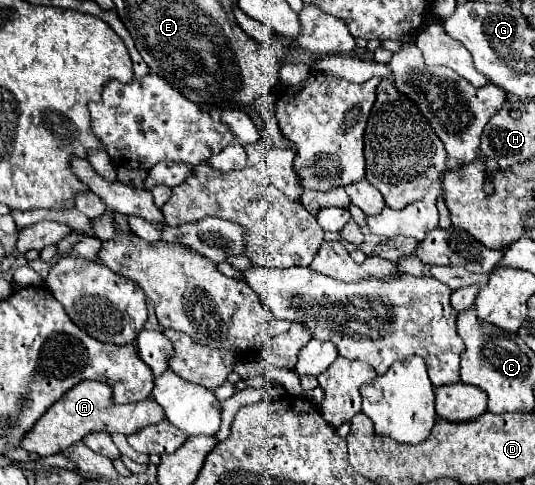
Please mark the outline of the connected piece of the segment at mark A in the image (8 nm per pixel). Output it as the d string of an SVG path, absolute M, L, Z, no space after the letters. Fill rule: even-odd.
M85 380L77 386L73 386L69 392L65 392L57 404L53 404L33 426L33 430L29 430L25 434L25 438L21 440L21 448L31 452L31 454L39 454L43 456L51 456L57 452L67 450L71 444L83 440L85 434L89 432L119 432L119 434L135 434L137 430L149 426L149 424L157 424L165 420L165 414L161 410L161 406L157 406L155 402L151 402L151 398L147 398L145 402L135 402L135 404L113 404L111 402L111 388L101 384L101 382L93 382L93 380Z

